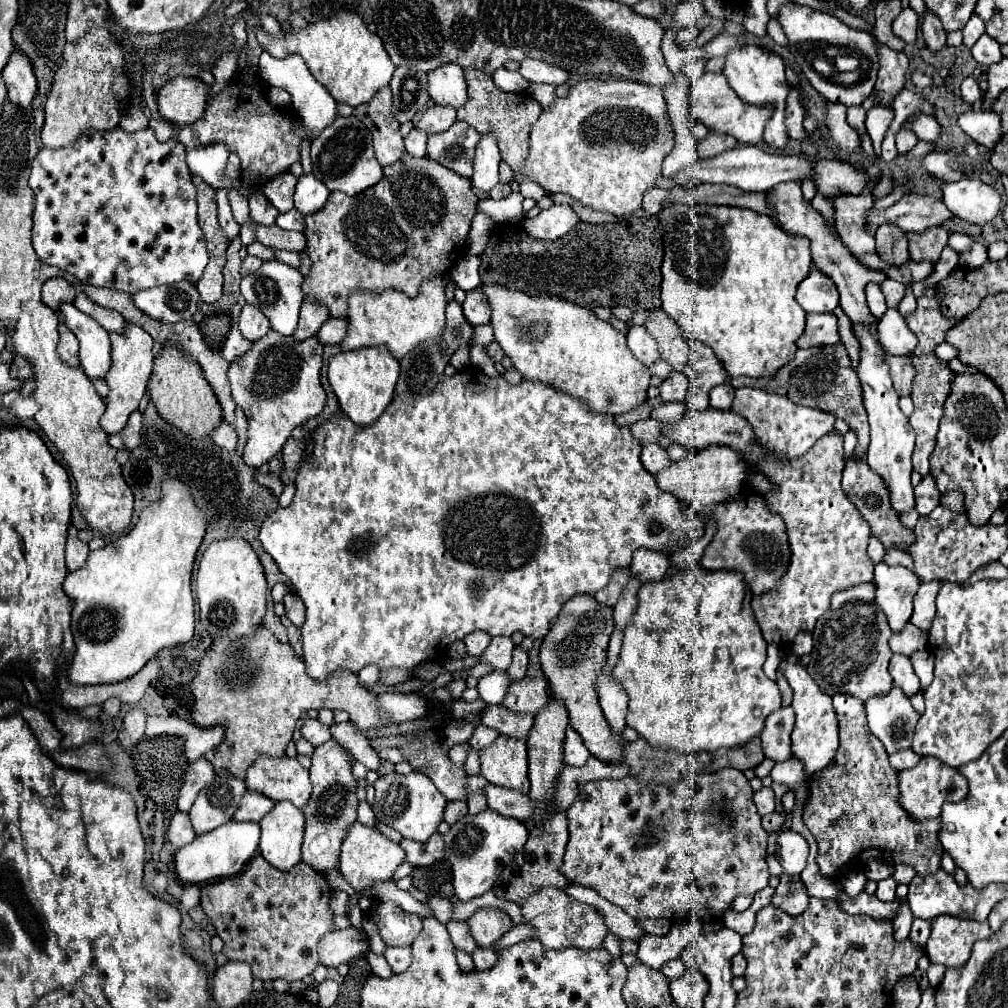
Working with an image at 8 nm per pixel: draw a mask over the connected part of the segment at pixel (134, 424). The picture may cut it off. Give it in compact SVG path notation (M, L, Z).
M136 410L136 412L130 414L130 418L128 418L128 422L126 422L122 432L108 436L108 444L112 448L134 450L140 444L140 428L142 428L142 412Z

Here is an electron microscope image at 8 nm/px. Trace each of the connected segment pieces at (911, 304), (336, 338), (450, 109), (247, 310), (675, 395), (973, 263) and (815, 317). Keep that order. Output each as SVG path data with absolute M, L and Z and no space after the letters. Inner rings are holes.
M908 284L908 286L906 286L906 296L904 296L904 300L900 302L898 312L906 318L906 314L912 314L914 310L916 310L916 296L914 296L914 292L912 292L910 284Z
M328 318L320 330L318 330L318 340L322 344L340 344L346 336L348 330L348 320L346 318Z
M432 106L428 108L422 118L418 120L416 126L422 126L422 130L426 130L428 134L436 134L442 130L448 130L456 120L456 110L454 106Z
M244 304L240 318L238 318L238 328L244 334L244 338L254 342L256 338L262 338L270 330L270 322L256 306Z
M674 372L660 384L658 390L664 402L682 402L688 390L688 380L682 372Z
M974 242L968 250L958 254L958 264L962 268L976 268L988 260L987 248L984 248L980 242Z
M834 312L826 314L806 314L806 330L802 338L798 340L798 348L810 348L810 346L824 346L840 342L838 336L838 318Z

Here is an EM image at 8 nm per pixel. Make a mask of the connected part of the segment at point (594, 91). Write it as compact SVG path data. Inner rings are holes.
M586 80L586 82L572 86L570 94L566 98L558 98L552 108L542 112L542 116L538 118L538 122L534 124L534 128L530 132L530 154L528 154L526 166L522 168L522 174L538 180L546 192L562 192L562 194L568 194L570 198L574 198L576 202L582 202L584 206L590 206L594 210L604 210L604 212L612 212L616 216L624 216L624 214L636 212L642 206L642 194L650 186L654 186L656 178L662 176L660 174L662 160L670 154L672 148L674 148L674 130L668 120L662 88L646 86L646 84L638 84L638 82L630 82L630 80Z

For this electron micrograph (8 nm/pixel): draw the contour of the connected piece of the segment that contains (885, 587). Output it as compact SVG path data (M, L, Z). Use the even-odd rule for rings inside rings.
M876 564L874 570L876 602L884 610L894 632L902 632L912 616L912 600L920 588L920 580L904 566Z

